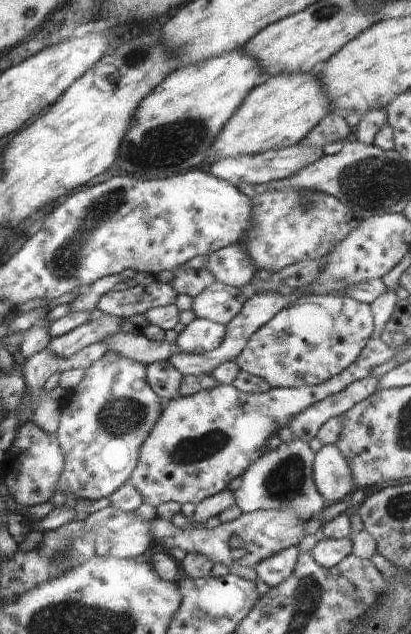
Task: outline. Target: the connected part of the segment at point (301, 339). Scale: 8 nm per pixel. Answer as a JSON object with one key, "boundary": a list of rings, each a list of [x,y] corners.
{"boundary":[[[305,295],[295,299],[249,338],[235,362],[244,372],[263,378],[271,388],[300,388],[322,384],[355,362],[368,344],[375,329],[370,306],[349,296]]]}

